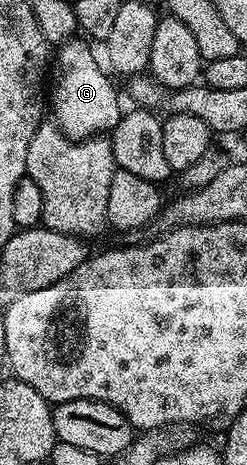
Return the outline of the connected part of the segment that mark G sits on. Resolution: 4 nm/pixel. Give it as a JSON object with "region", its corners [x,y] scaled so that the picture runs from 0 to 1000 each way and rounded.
{"region":[[[304,80],[255,90],[231,105],[211,144],[219,178],[202,183],[202,239],[215,258],[275,297],[352,301],[466,277],[502,245],[478,200],[445,174],[449,163],[413,153],[377,110],[344,86]]]}

